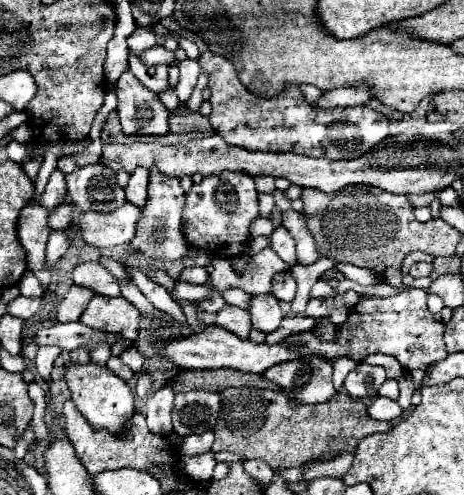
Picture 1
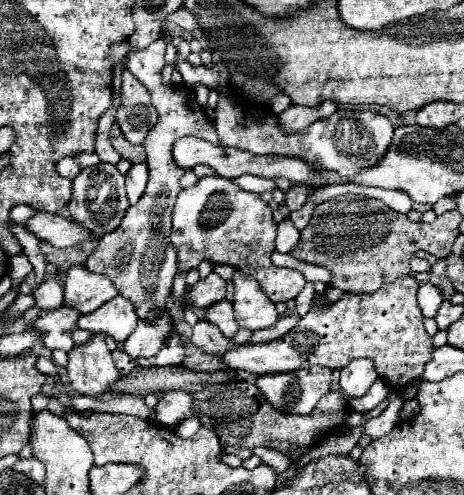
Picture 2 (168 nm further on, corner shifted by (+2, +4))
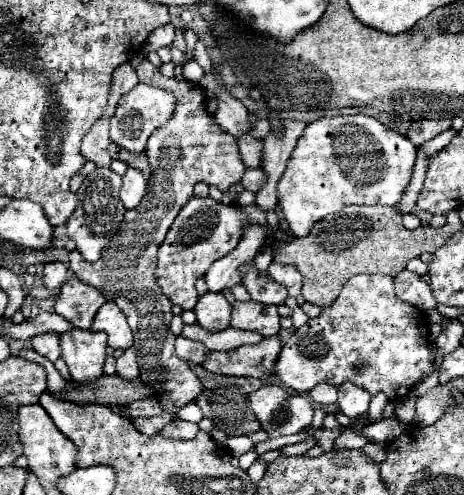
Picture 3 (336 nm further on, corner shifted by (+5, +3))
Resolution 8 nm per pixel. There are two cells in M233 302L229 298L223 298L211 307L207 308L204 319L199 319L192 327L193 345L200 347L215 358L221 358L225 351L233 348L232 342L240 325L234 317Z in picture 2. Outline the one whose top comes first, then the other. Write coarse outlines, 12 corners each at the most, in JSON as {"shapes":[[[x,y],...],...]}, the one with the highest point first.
{"shapes":[[[231,299],[212,304],[204,317],[232,340],[240,329]],[[199,319],[190,340],[215,358],[234,346],[216,325]]]}

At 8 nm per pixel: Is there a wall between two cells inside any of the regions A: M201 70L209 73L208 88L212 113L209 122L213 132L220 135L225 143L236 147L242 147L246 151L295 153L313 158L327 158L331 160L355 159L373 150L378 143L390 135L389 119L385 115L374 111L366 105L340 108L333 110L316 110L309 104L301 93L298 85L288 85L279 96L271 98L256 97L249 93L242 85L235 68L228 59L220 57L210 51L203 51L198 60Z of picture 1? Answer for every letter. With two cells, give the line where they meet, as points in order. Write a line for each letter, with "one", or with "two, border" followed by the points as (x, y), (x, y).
A: one

